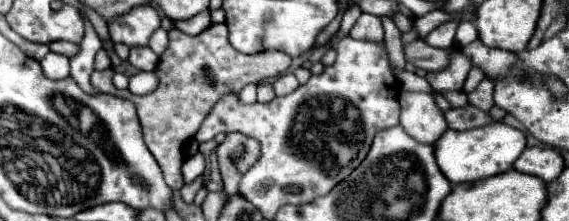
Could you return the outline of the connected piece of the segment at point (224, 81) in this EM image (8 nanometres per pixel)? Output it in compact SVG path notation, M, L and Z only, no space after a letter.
M212 23L208 29L194 37L182 33L180 29L168 31L168 47L158 57L158 65L154 69L158 77L158 87L148 95L134 95L128 89L116 89L112 85L112 69L94 71L90 83L102 93L130 99L136 105L144 143L158 161L164 173L164 181L172 189L182 189L182 165L186 161L186 143L194 139L196 131L200 129L212 107L224 95L240 93L248 83L262 83L270 77L282 75L290 65L292 57L274 49L258 51L254 55L238 53L228 41L226 25Z

